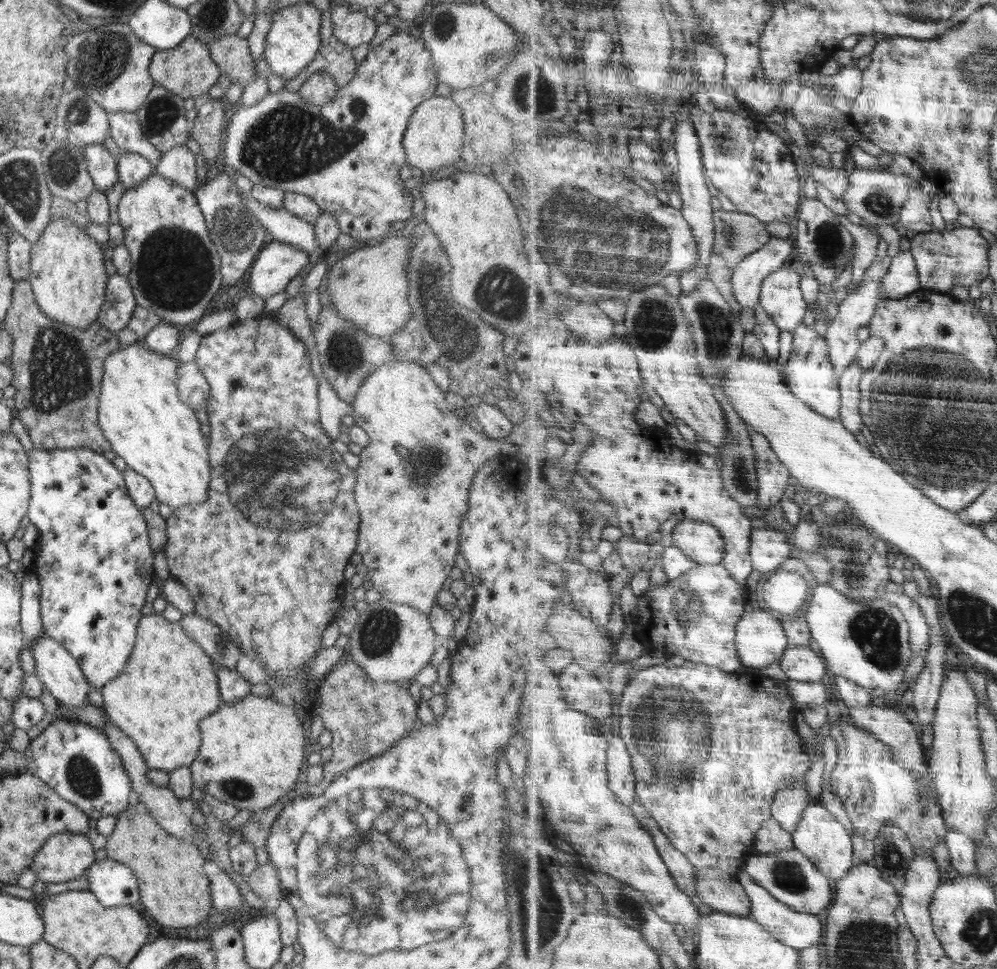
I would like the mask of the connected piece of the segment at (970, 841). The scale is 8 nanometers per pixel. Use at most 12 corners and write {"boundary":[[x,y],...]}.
{"boundary":[[952,829],[946,837],[954,868],[977,874],[977,842]]}

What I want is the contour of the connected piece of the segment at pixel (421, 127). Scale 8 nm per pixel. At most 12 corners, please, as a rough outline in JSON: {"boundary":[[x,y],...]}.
{"boundary":[[451,98],[416,106],[407,165],[434,175],[461,166],[464,120]]}

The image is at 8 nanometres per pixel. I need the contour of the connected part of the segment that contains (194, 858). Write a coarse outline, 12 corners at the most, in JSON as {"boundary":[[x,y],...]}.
{"boundary":[[133,800],[104,846],[160,926],[209,919],[199,847]]}

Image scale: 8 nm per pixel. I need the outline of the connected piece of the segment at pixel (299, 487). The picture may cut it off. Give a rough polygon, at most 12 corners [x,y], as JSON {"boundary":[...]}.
{"boundary":[[276,316],[201,337],[172,578],[302,707],[357,475]]}

